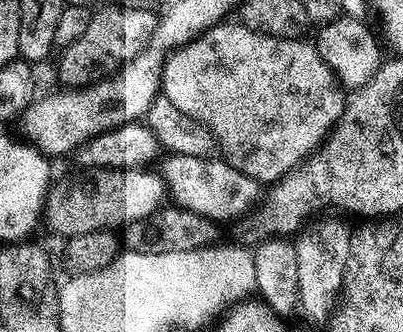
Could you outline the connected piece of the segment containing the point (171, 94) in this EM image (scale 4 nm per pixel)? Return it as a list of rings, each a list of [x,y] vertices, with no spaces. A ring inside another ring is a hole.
[[[223,21],[216,27],[209,27],[205,33],[197,35],[191,43],[185,43],[182,47],[171,51],[162,67],[162,86],[160,91],[161,94],[168,97],[168,101],[172,101],[172,105],[176,105],[176,109],[188,113],[188,117],[200,121],[214,134],[221,154],[225,156],[231,165],[243,171],[248,177],[258,180],[259,184],[270,185],[284,178],[294,168],[301,167],[307,159],[311,158],[325,144],[330,132],[342,119],[342,114],[348,102],[348,95],[342,84],[338,82],[337,77],[332,73],[332,69],[328,69],[324,57],[320,57],[317,46],[313,42],[306,43],[307,40],[305,38],[281,39],[280,37],[272,37],[271,35],[265,35],[259,31],[243,27],[241,22],[230,22]]]

